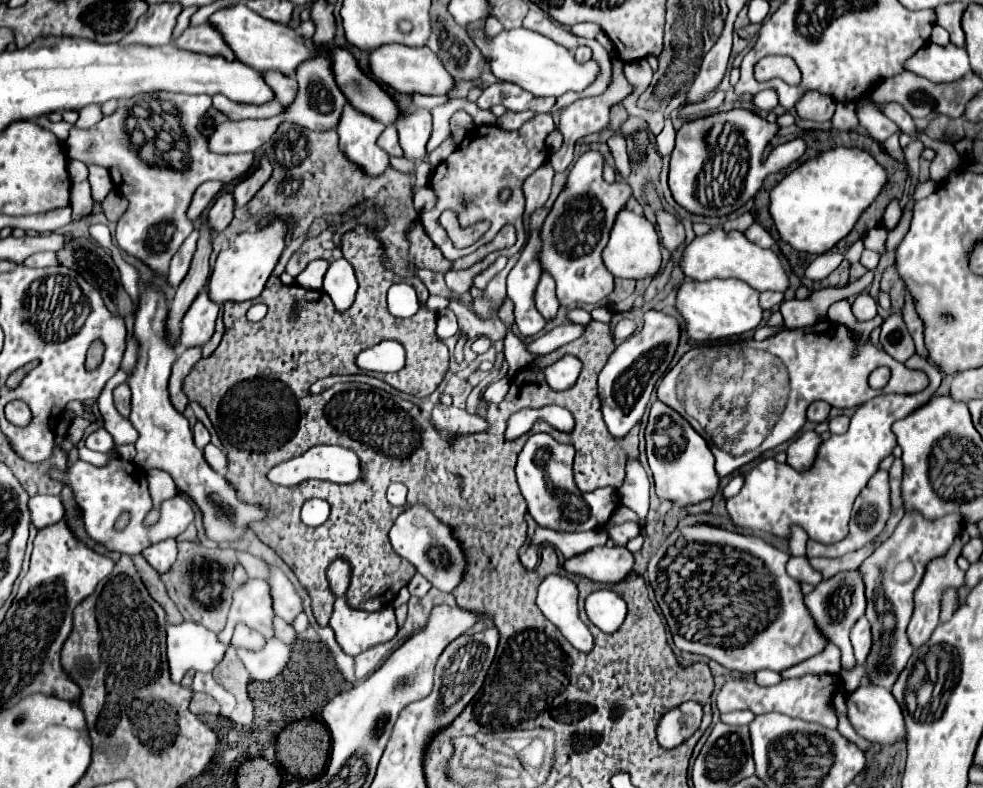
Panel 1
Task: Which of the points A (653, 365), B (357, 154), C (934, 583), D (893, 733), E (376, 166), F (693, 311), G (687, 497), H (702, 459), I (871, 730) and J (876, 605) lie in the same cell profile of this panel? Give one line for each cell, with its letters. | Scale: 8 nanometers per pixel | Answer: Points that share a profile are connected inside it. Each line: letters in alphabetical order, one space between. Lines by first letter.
A
B E
C
D I
F
G H
J

